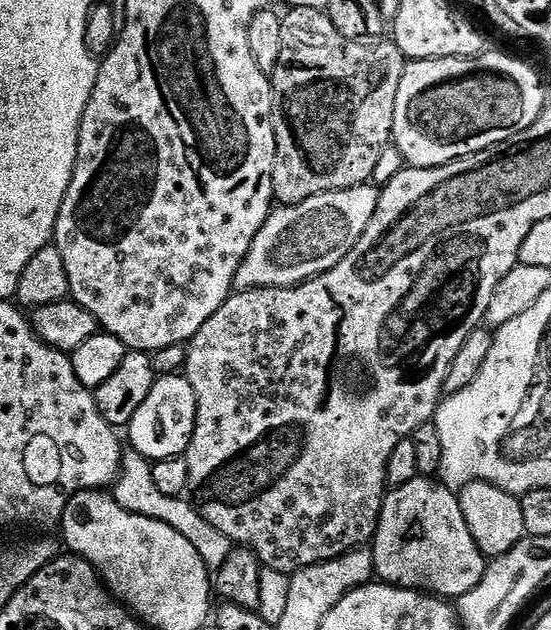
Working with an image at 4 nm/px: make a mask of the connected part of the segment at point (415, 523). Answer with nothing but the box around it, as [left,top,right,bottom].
[372,477,488,597]

